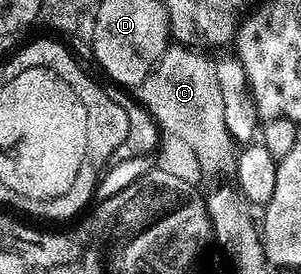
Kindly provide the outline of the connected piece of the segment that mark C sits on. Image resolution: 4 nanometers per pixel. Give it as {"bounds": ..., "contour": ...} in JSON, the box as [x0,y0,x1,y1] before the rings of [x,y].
{"bounds":[136,43,232,171],"contour":[[[177,43],[167,48],[156,67],[137,86],[136,97],[156,119],[163,134],[183,137],[187,148],[196,151],[203,171],[222,169],[232,157],[232,138],[224,123],[224,98],[216,83],[216,67],[205,52]]]}

